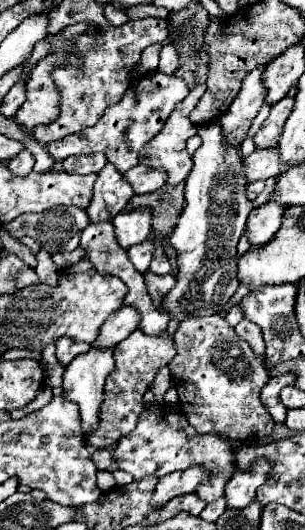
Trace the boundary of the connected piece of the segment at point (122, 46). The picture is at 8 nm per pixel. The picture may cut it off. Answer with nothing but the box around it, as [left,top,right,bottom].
[32,17,168,145]

